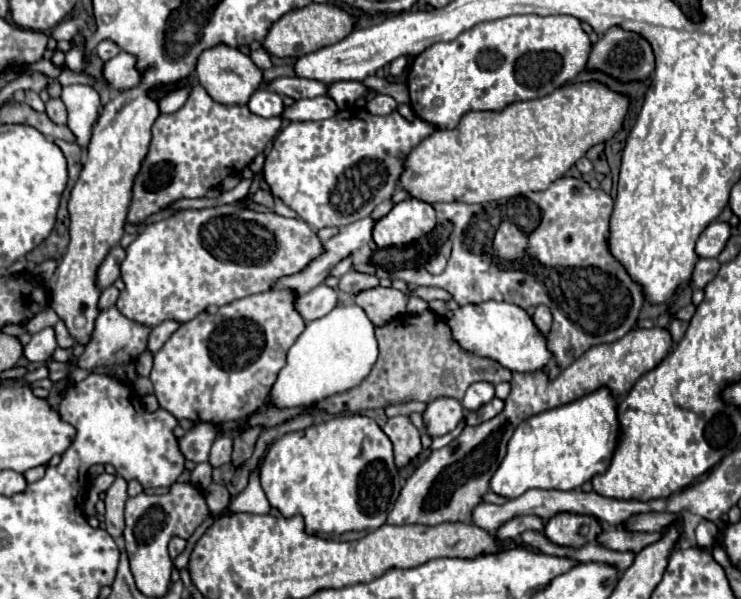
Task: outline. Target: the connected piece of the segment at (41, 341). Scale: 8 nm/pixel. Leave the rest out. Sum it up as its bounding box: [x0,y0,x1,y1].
[24,328,56,364]

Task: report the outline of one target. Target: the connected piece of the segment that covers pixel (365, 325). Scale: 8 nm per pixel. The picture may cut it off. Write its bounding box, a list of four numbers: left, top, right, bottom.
[272,302,378,408]

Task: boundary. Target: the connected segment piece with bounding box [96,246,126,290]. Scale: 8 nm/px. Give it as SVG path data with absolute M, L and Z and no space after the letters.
M116 246L116 248L112 248L108 252L108 256L104 258L104 262L100 264L100 268L96 272L96 286L100 290L112 286L112 282L120 276L120 262L124 260L124 256L126 254L124 254L124 250L120 246Z

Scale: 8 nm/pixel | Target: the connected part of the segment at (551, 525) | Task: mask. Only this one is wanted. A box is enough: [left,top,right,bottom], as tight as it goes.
[544,512,602,548]

